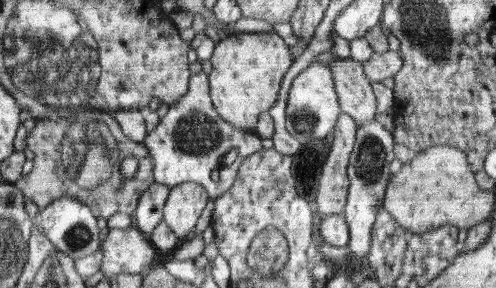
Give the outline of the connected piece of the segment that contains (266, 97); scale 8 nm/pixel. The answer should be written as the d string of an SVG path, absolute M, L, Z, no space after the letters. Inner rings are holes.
M239 32L215 45L211 62L209 93L219 117L234 128L254 132L260 115L276 104L283 78L294 60L290 47L276 32Z

